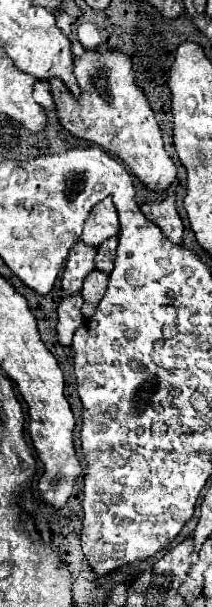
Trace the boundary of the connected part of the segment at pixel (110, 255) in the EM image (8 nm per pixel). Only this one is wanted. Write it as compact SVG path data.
M109 239L107 243L103 243L103 247L97 249L97 257L95 257L95 269L97 271L103 271L103 273L113 271L115 249L117 249L117 239Z

